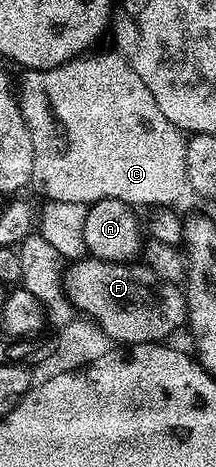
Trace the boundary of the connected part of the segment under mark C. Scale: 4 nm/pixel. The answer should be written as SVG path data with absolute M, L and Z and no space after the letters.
M109 50L109 52L97 51L95 54L85 54L75 60L68 60L60 64L57 68L30 68L21 71L20 84L18 80L18 103L20 113L30 130L30 142L34 150L34 170L30 181L31 187L37 188L44 195L45 201L53 200L54 202L78 202L79 204L93 204L95 200L105 200L114 198L121 200L133 206L139 204L148 204L147 206L157 205L175 205L175 200L180 200L188 188L188 179L186 178L186 146L188 141L185 133L162 114L158 102L154 102L154 94L143 84L142 78L134 74L134 66L126 62L126 58L121 52Z

